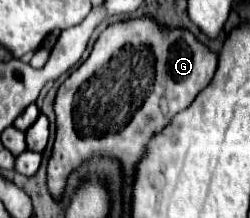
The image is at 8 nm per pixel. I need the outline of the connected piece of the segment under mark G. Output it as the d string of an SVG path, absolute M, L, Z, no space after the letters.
M151 16L131 18L109 24L97 42L89 58L59 86L55 96L55 142L47 162L47 190L55 200L65 194L71 172L87 164L93 156L105 156L117 160L121 168L133 170L135 160L141 158L145 142L171 122L171 118L185 110L213 78L217 68L217 54L211 52L197 36L185 28L169 28Z

